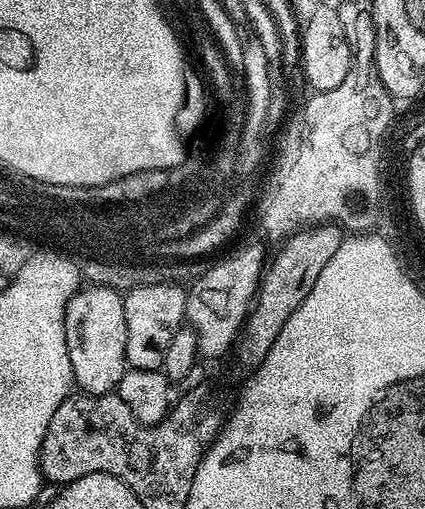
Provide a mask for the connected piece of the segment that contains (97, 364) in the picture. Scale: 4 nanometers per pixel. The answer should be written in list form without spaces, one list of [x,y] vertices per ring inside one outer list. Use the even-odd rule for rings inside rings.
[[[102,285],[82,286],[65,310],[65,340],[73,370],[73,382],[84,394],[107,395],[116,392],[127,364],[127,319],[123,313],[122,292]]]

